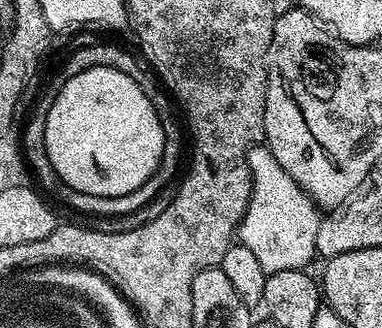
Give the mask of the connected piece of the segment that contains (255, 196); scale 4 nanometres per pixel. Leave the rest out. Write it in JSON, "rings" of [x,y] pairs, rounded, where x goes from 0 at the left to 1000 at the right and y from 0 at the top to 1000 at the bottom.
{"rings":[[[673,445],[649,457],[649,515],[660,524],[660,588],[649,607],[649,625],[623,686],[626,741],[644,750],[675,787],[686,823],[696,832],[728,823],[796,823],[806,802],[827,780],[827,729],[832,726],[832,689],[843,659],[827,622],[798,591],[791,567],[728,506],[728,482],[696,445]]]}

